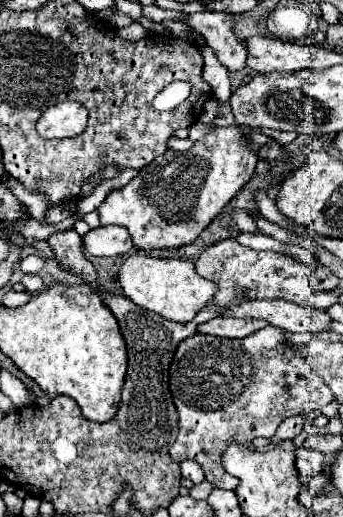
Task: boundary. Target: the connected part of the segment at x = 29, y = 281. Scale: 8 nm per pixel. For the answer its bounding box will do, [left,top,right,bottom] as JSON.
[21,274,43,292]

